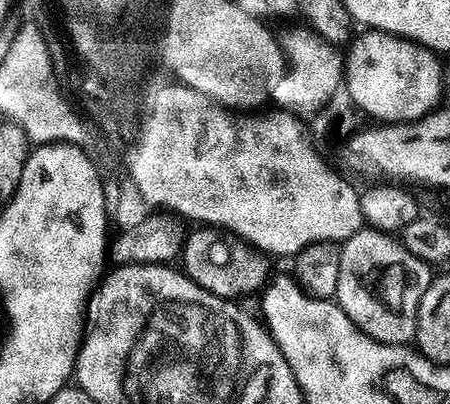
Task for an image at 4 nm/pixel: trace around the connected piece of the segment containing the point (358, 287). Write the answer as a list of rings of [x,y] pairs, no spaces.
[[[364,228],[349,236],[339,246],[341,269],[337,276],[337,292],[334,301],[373,340],[401,346],[410,343],[415,337],[417,328],[417,308],[421,304],[421,296],[425,296],[425,288],[429,288],[433,270],[428,263],[413,256],[412,252],[402,246],[398,237],[384,233],[381,230]]]

